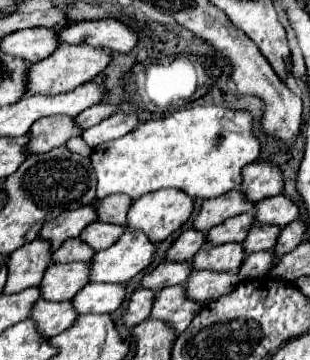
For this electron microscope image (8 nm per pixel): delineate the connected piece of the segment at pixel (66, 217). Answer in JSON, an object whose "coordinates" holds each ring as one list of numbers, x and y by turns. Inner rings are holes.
{"coordinates":[[85,205,75,211,65,211,57,219,51,219,49,223,45,223,45,227,41,227,39,239,49,239,51,251,55,251,65,239,77,237,83,231,83,227,87,227,93,221,95,221,93,205]]}

